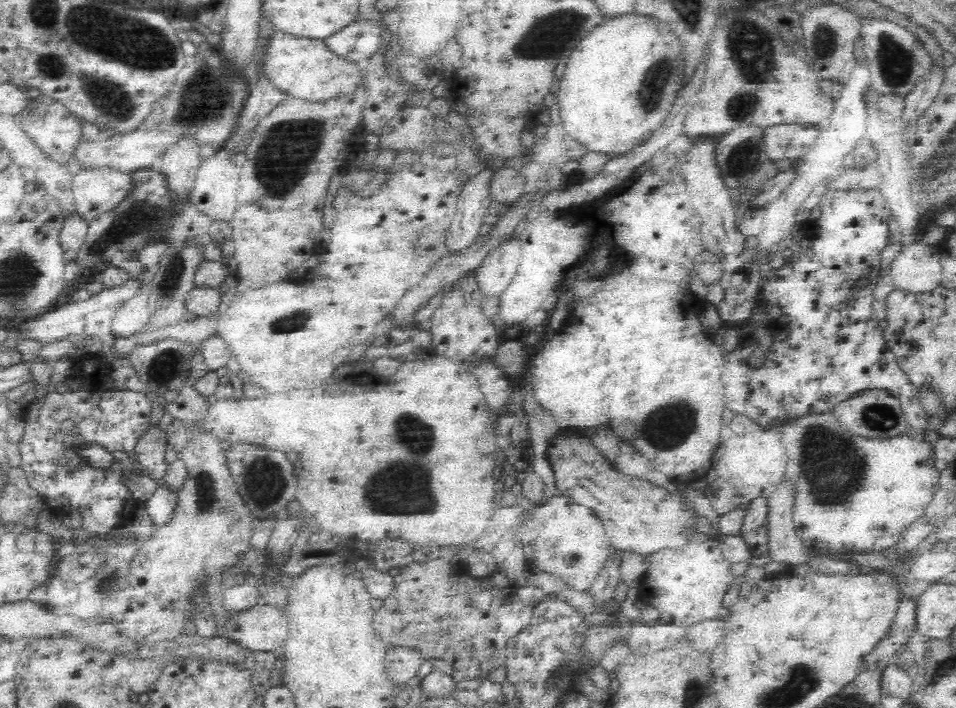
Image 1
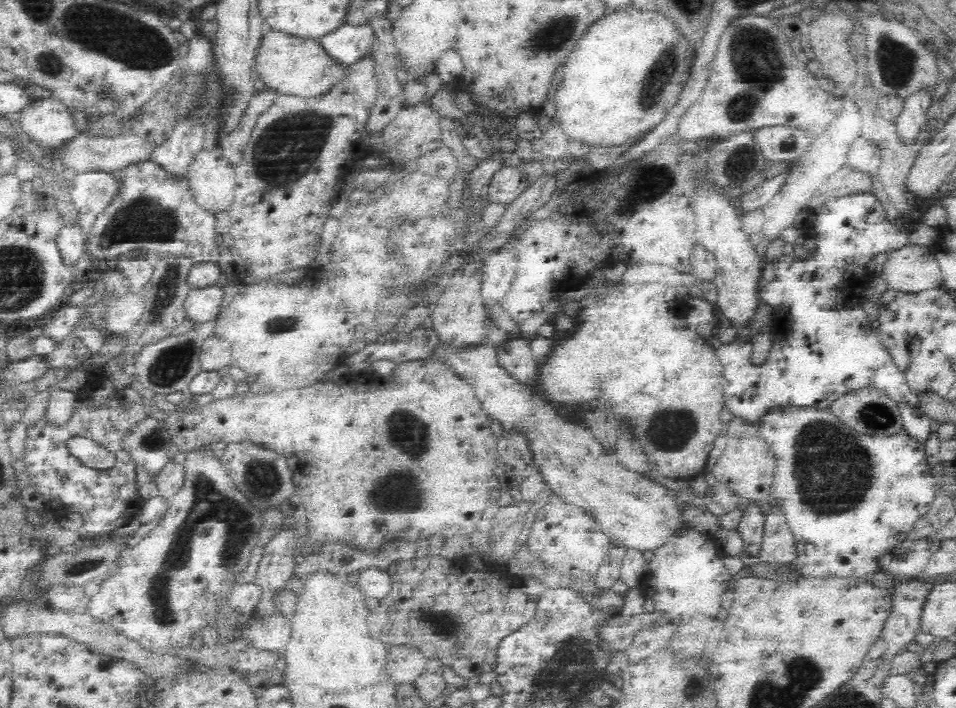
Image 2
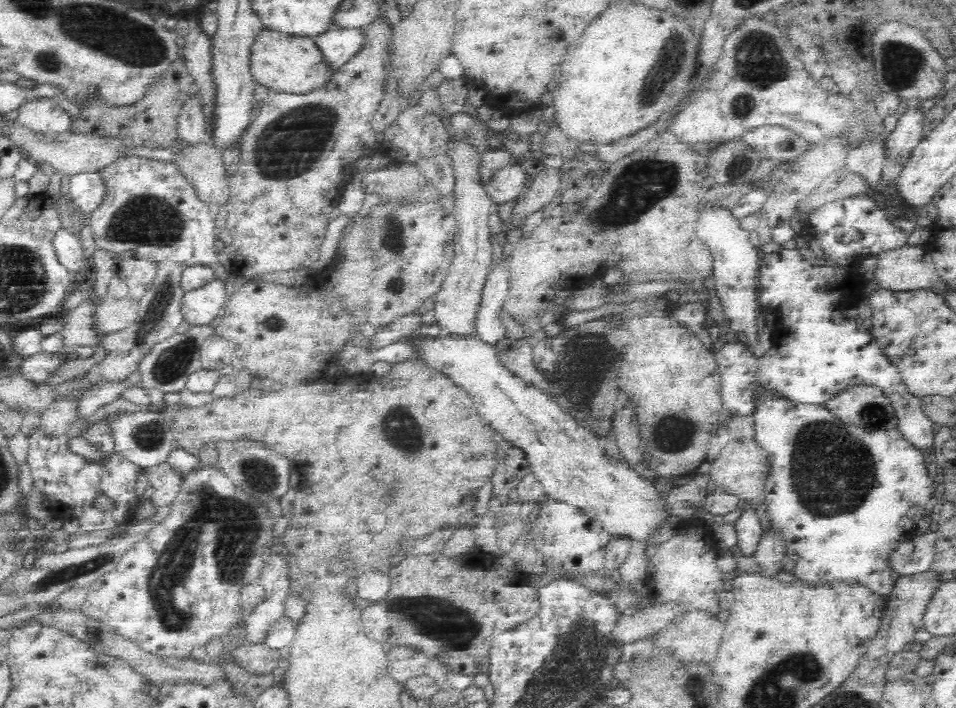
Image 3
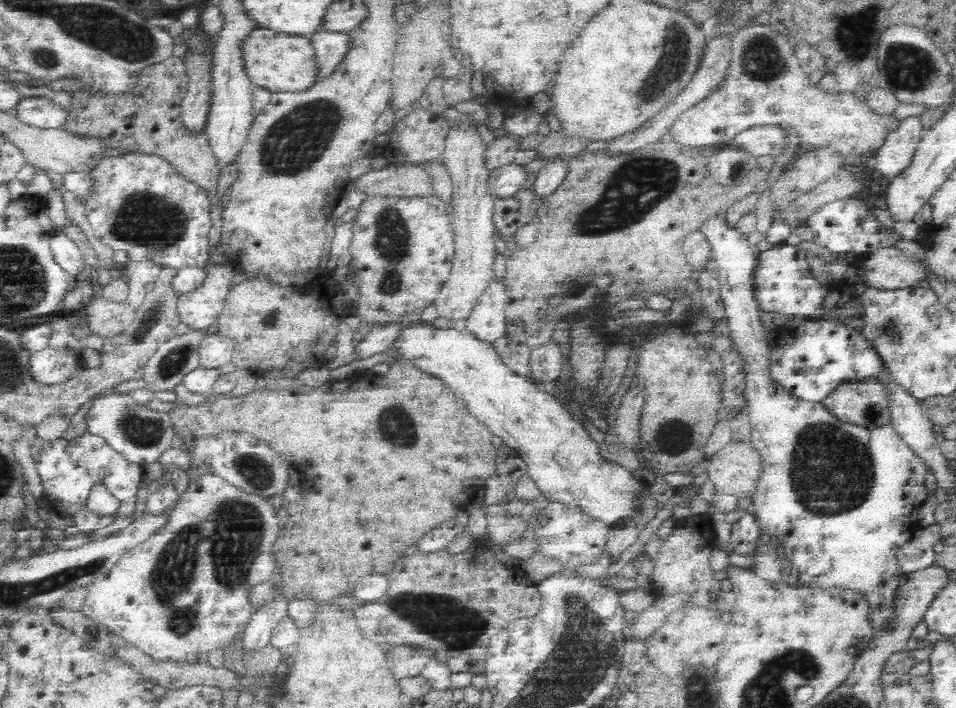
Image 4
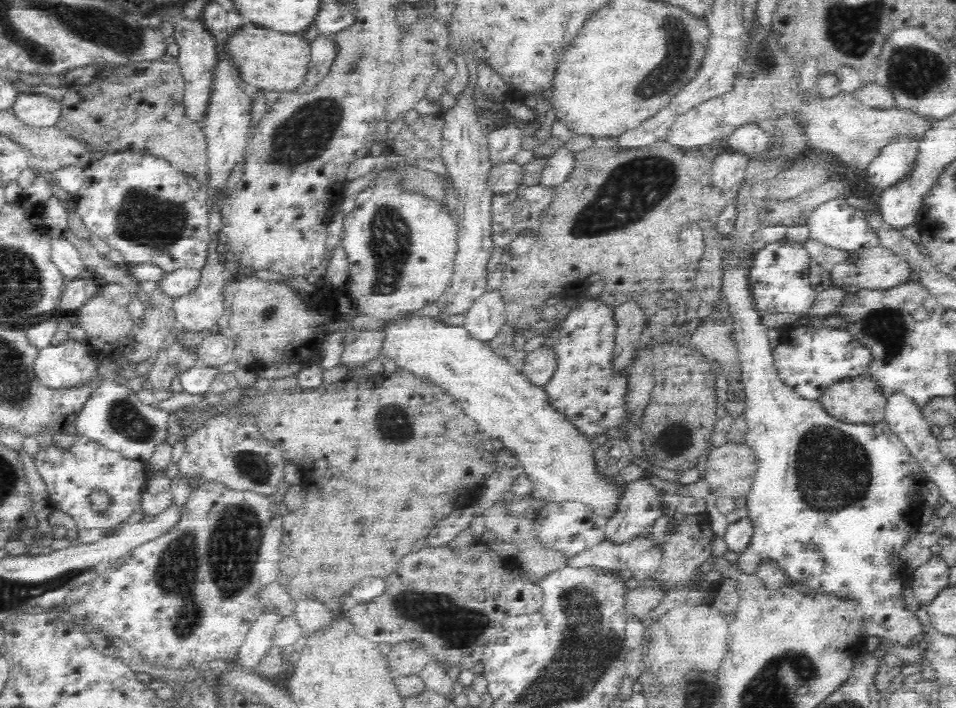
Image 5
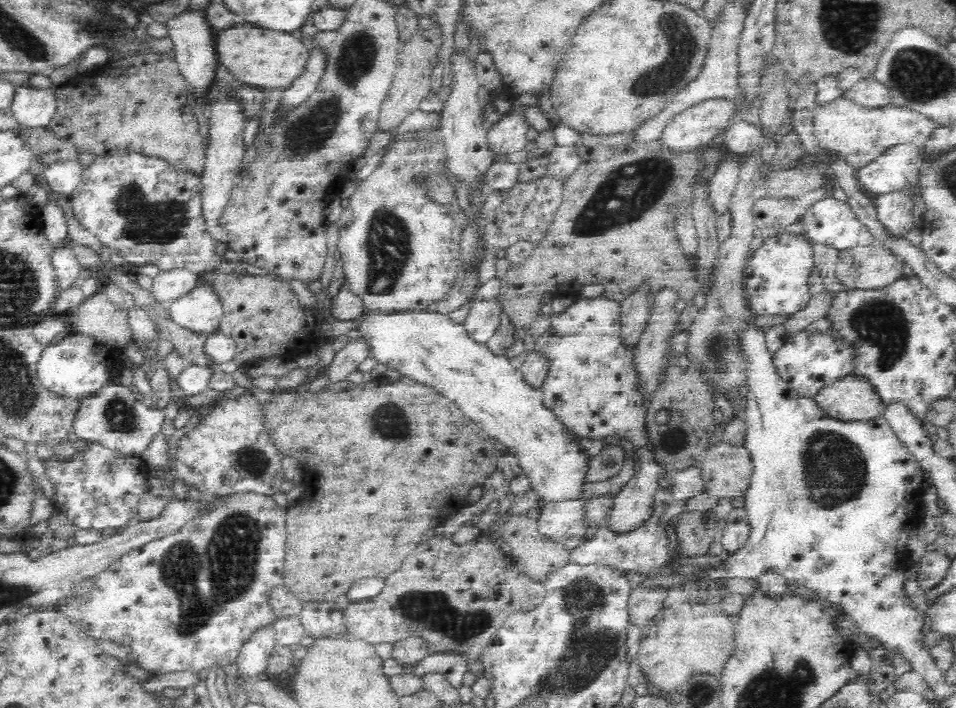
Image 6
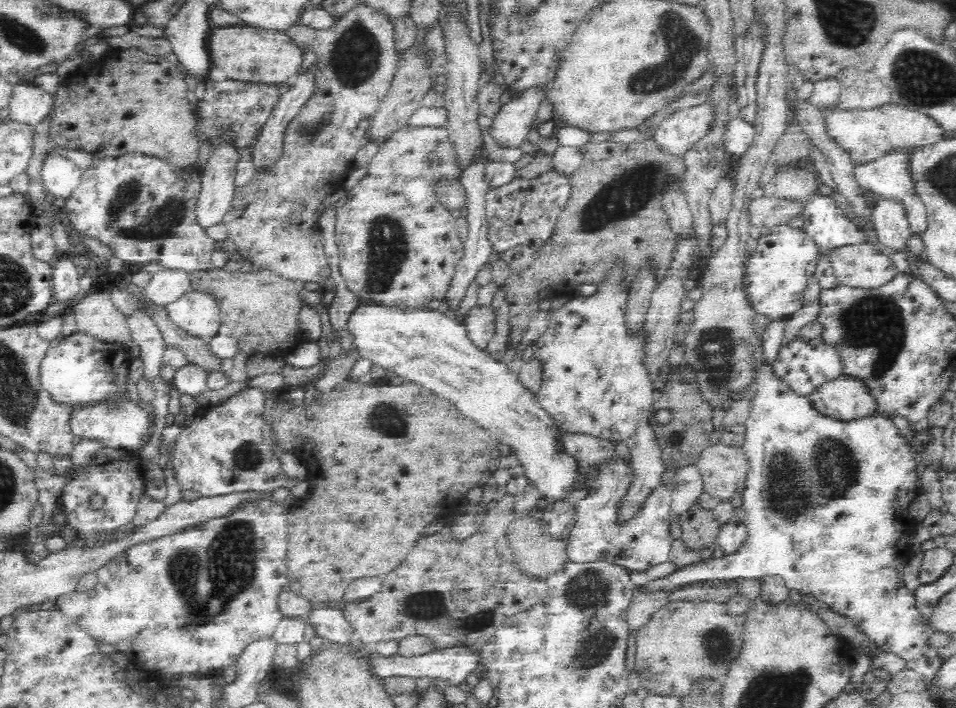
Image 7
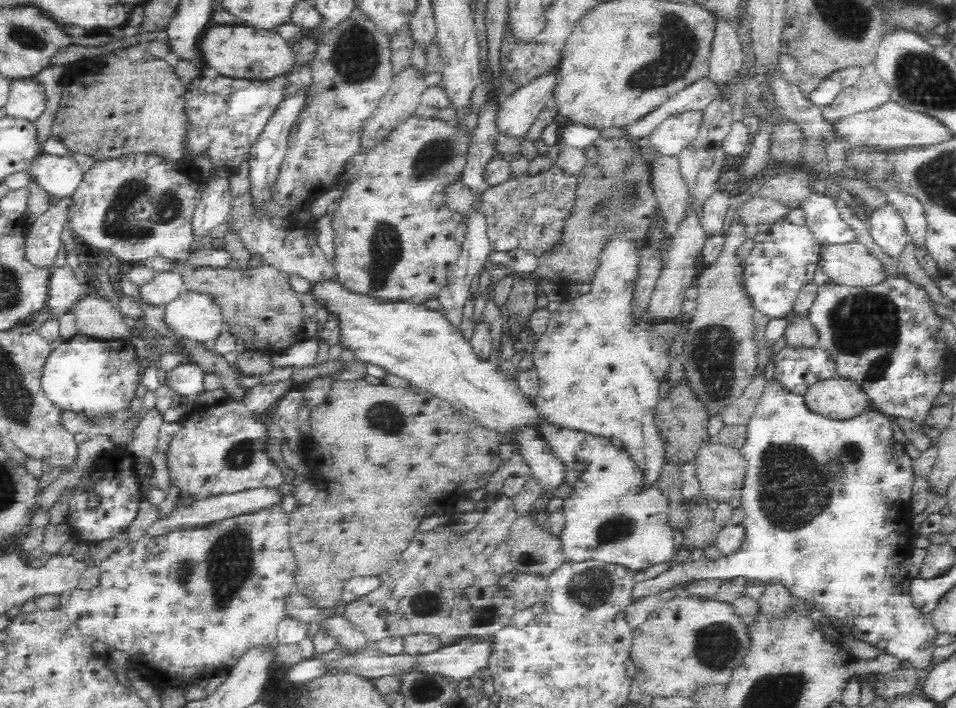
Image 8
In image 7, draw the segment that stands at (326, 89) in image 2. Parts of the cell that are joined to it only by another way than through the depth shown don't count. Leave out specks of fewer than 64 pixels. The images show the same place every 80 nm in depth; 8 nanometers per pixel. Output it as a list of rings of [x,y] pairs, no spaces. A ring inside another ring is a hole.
[[[246,24],[213,29],[208,38],[213,66],[222,68],[229,80],[280,86],[302,68],[304,50],[282,31],[264,30]]]

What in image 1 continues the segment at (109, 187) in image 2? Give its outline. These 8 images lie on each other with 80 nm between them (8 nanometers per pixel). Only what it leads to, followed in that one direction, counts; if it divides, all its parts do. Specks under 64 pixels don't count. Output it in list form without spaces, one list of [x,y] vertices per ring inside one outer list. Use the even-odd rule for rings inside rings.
[[[108,167],[81,168],[70,195],[74,208],[90,224],[101,214],[116,208],[134,190],[132,173]]]

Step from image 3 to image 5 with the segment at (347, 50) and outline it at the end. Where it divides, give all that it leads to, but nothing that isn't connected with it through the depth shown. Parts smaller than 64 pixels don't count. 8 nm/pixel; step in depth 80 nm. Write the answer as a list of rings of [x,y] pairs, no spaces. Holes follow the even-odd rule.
[[[319,33],[311,43],[311,60],[302,85],[296,90],[305,93],[312,90],[323,78],[328,76],[334,60],[339,56],[341,48],[338,47],[336,37]]]

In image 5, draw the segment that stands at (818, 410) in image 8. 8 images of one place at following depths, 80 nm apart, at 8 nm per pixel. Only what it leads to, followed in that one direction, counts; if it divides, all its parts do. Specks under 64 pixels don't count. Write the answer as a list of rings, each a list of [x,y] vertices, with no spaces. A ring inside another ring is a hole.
[[[870,374],[838,382],[818,402],[830,416],[848,424],[878,424],[888,418],[888,399]]]

